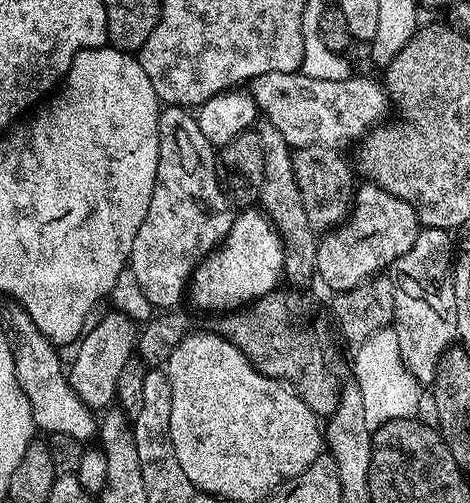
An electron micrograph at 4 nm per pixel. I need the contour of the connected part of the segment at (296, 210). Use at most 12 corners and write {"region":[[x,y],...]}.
{"region":[[272,122],[257,133],[258,205],[283,242],[292,287],[316,277],[317,231],[305,216],[293,148]]}

